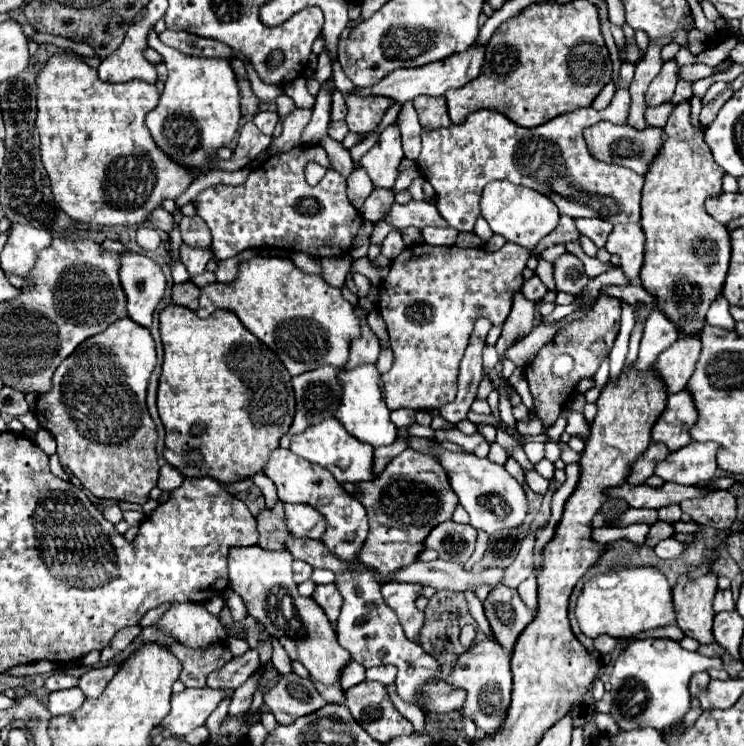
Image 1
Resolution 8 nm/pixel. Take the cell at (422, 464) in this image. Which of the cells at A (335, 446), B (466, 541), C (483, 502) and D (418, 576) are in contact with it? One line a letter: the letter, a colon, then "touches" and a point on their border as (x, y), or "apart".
A: touches (368, 481)
B: touches (431, 528)
C: touches (442, 466)
D: touches (400, 569)

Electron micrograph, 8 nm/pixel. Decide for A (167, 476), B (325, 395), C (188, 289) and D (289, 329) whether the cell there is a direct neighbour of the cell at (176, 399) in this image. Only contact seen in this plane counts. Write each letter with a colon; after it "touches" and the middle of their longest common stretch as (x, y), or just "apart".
A: touches (174, 467)
B: touches (294, 411)
C: touches (183, 306)
D: touches (251, 333)

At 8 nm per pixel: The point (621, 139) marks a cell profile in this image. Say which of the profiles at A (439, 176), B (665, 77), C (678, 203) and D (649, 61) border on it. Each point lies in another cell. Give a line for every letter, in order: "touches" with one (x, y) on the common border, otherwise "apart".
A: touches (606, 161)
B: apart
C: touches (657, 154)
D: touches (635, 126)

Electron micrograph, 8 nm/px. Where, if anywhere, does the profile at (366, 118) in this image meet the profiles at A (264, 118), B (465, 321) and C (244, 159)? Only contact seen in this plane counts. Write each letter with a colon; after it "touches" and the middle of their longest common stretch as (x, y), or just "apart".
A: apart
B: apart
C: apart

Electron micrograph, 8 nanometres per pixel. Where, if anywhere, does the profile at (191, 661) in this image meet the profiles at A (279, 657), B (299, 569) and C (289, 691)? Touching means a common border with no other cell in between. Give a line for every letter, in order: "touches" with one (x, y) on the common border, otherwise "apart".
A: apart
B: apart
C: apart

